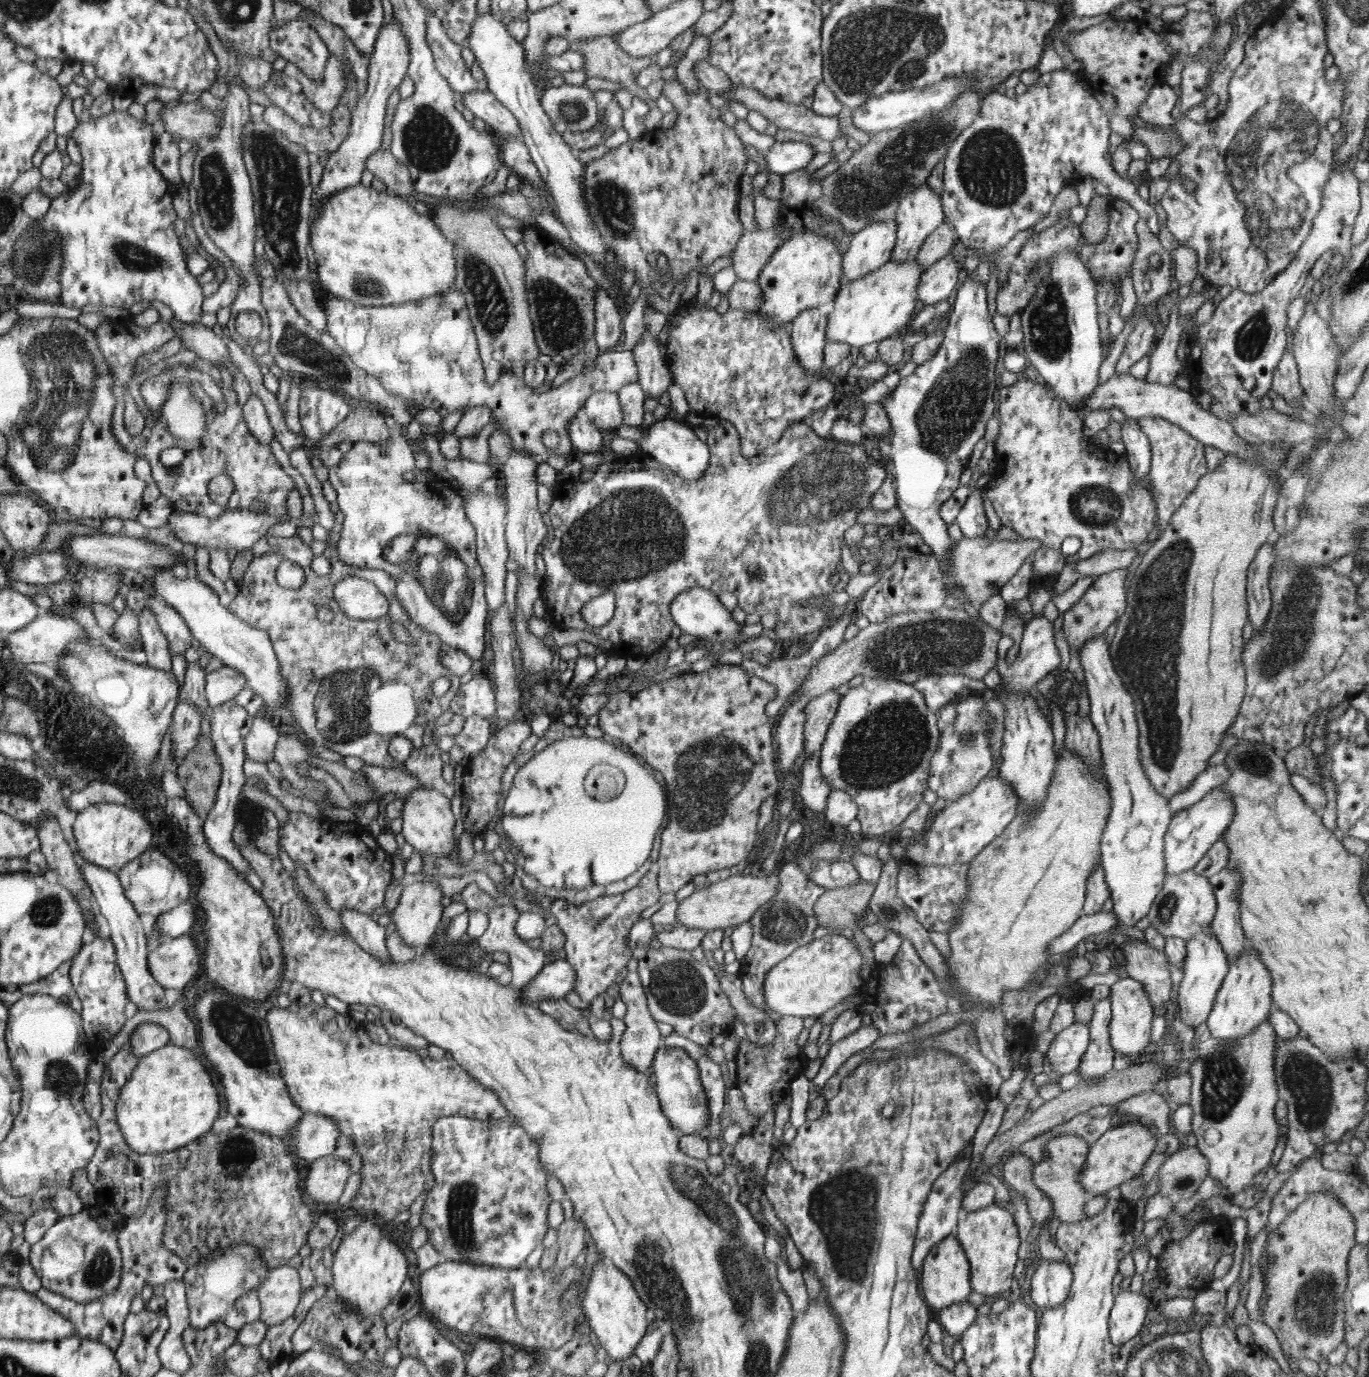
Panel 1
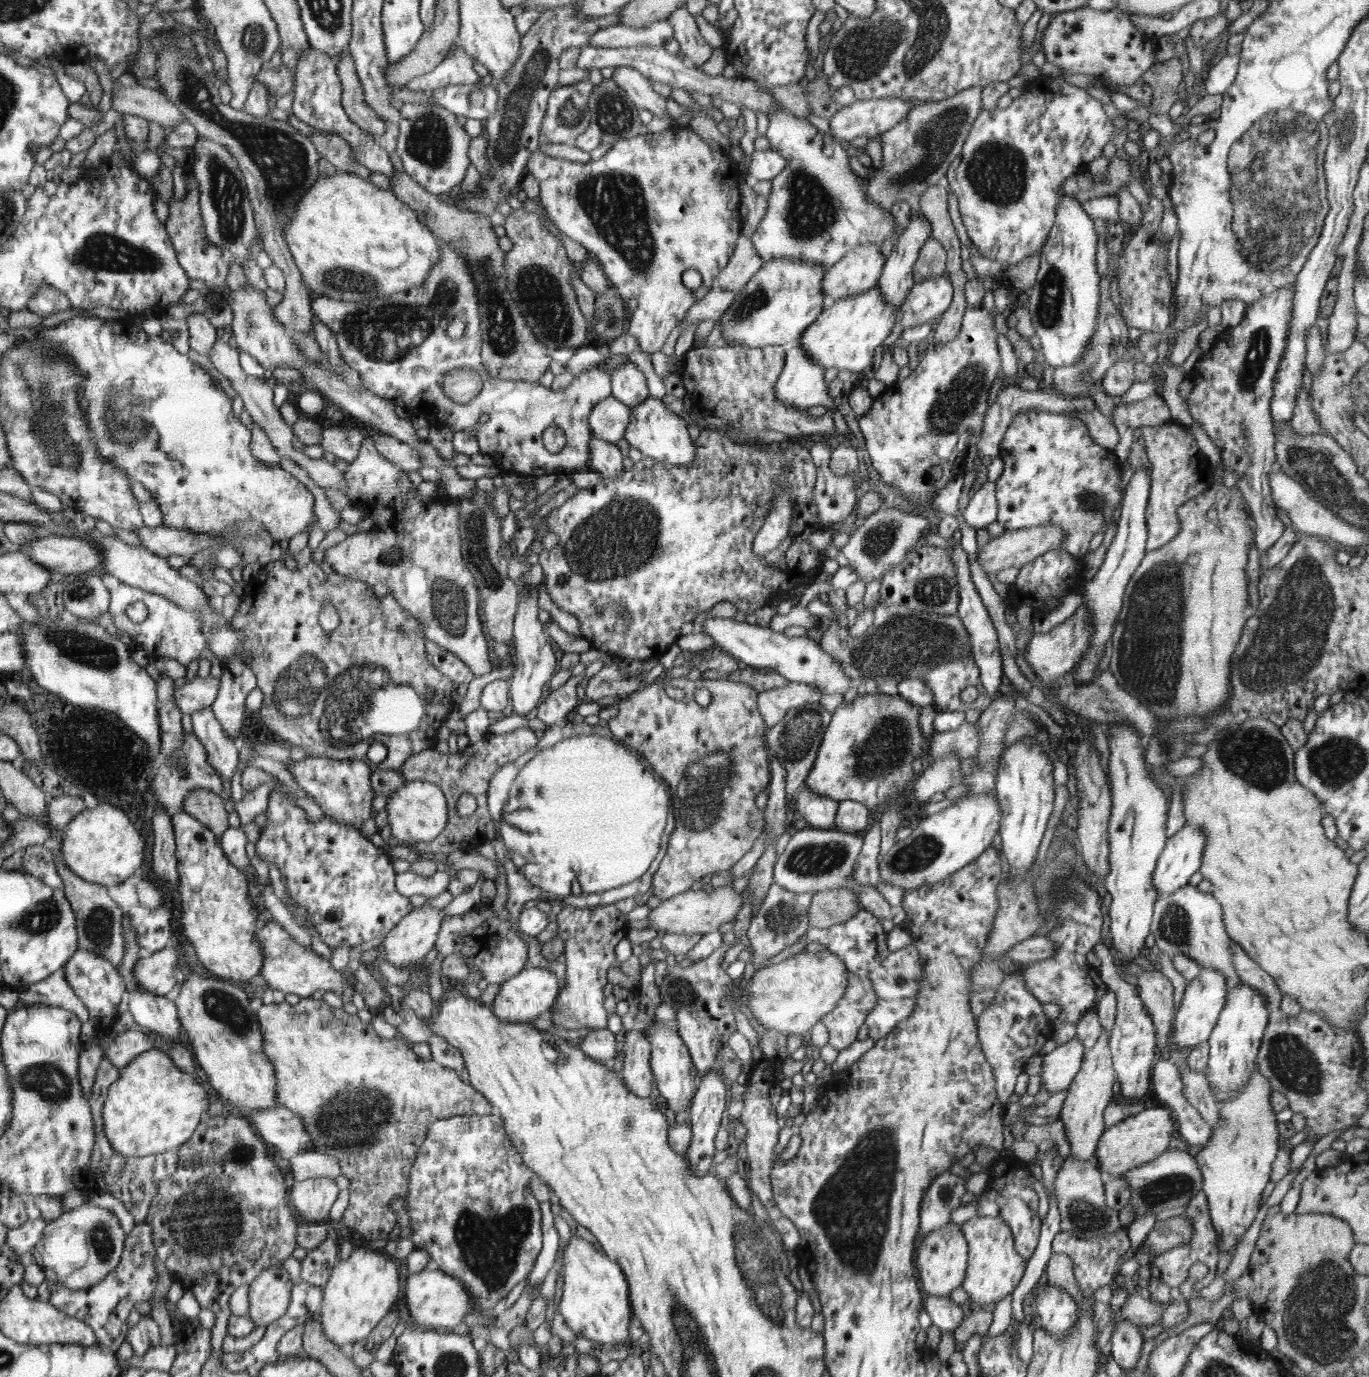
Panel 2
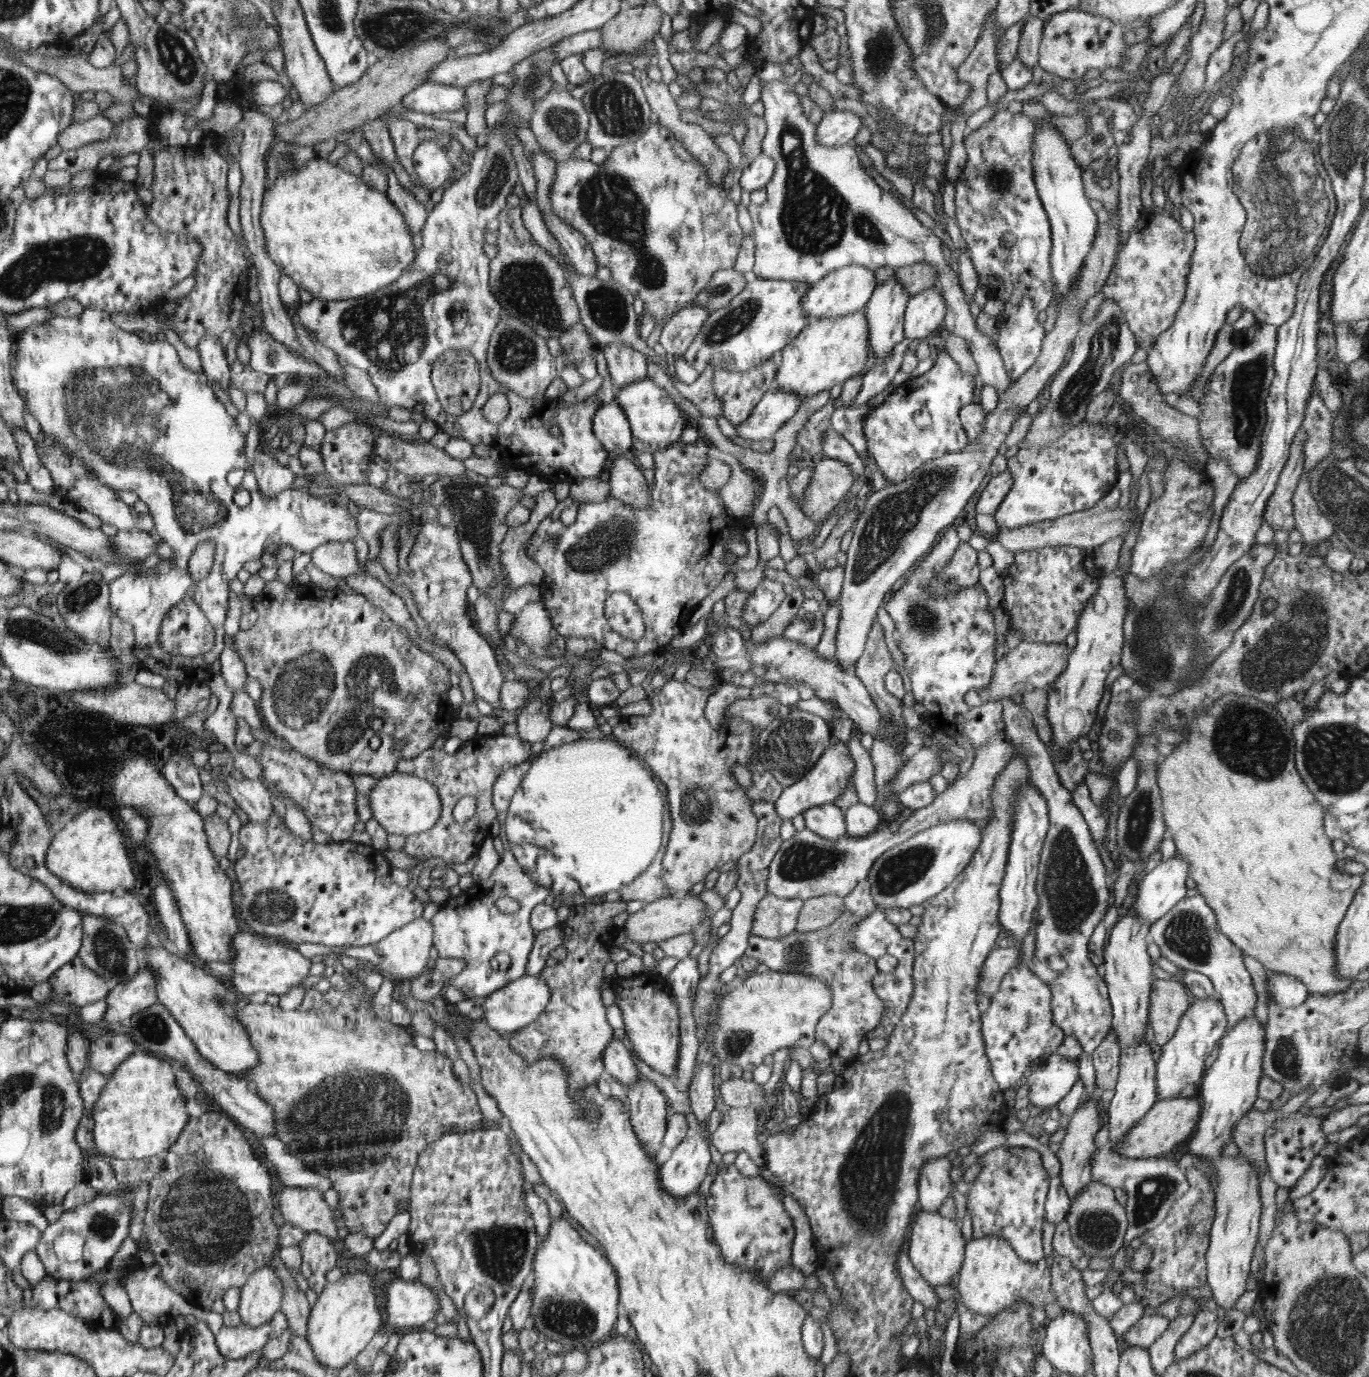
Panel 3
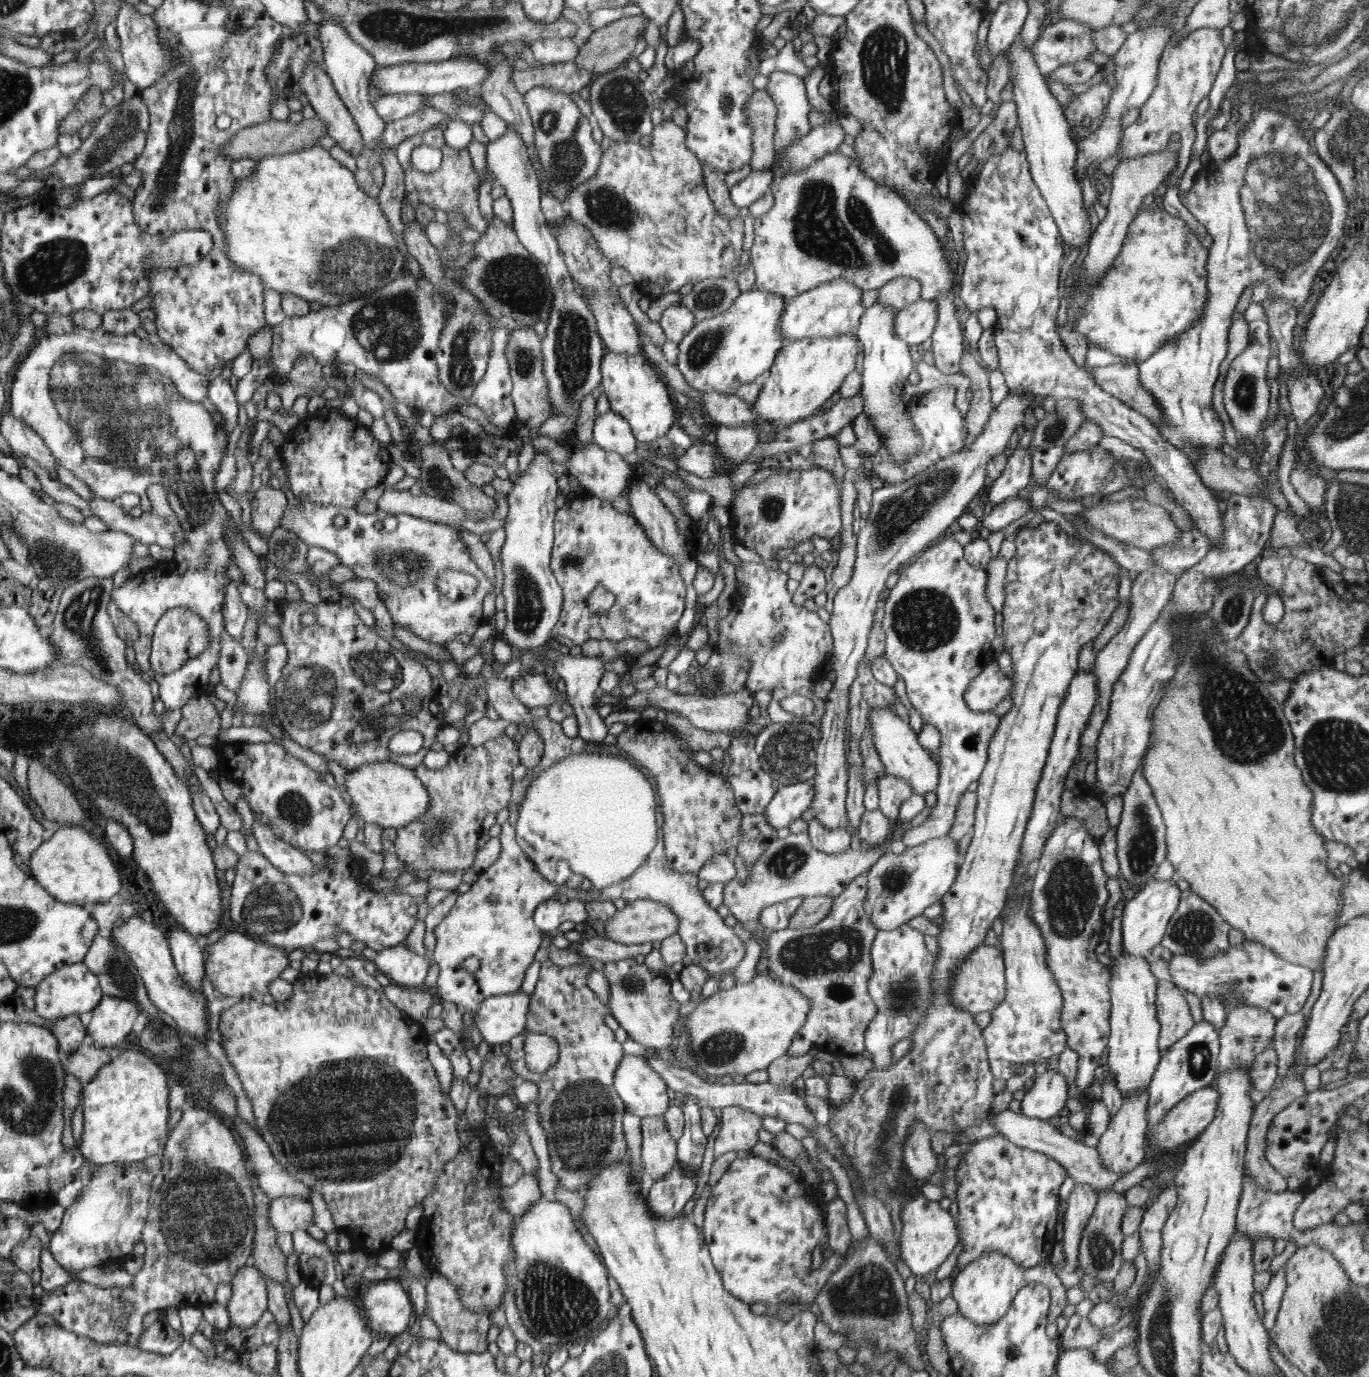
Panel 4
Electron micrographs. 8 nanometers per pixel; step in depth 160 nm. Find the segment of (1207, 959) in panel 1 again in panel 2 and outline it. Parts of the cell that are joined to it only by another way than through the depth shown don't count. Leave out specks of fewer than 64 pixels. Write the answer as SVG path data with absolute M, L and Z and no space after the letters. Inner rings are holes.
M1212 967L1200 968L1199 975L1187 982L1180 1007L1173 1020L1173 1041L1187 1056L1191 1050L1209 1039L1210 1033L1216 1026L1220 1011L1226 1004L1227 980L1222 971Z

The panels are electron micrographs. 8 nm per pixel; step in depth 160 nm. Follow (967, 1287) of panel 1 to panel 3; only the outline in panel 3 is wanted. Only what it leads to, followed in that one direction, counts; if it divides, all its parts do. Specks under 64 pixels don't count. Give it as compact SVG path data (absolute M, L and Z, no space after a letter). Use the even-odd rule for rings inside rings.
M922 1210L912 1225L908 1256L914 1268L930 1285L947 1285L950 1279L959 1274L965 1257L965 1242L957 1221L942 1216L939 1211Z

